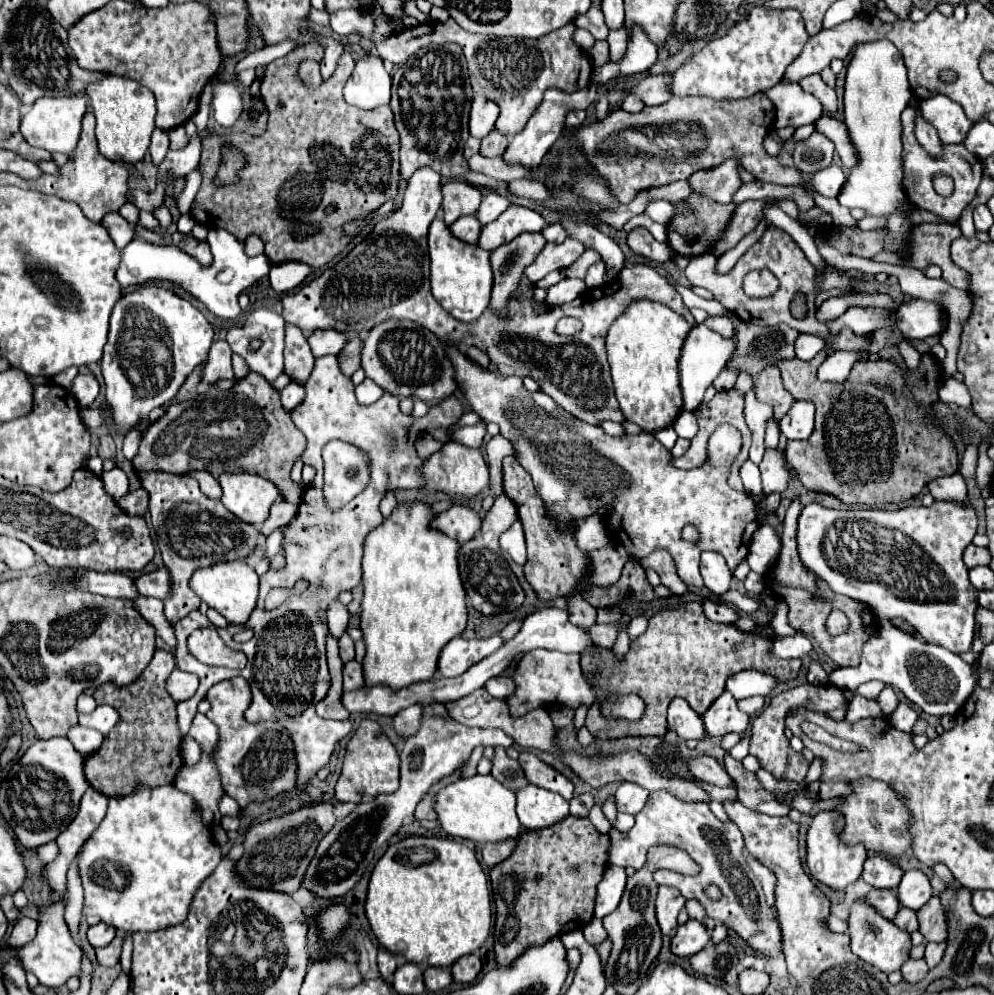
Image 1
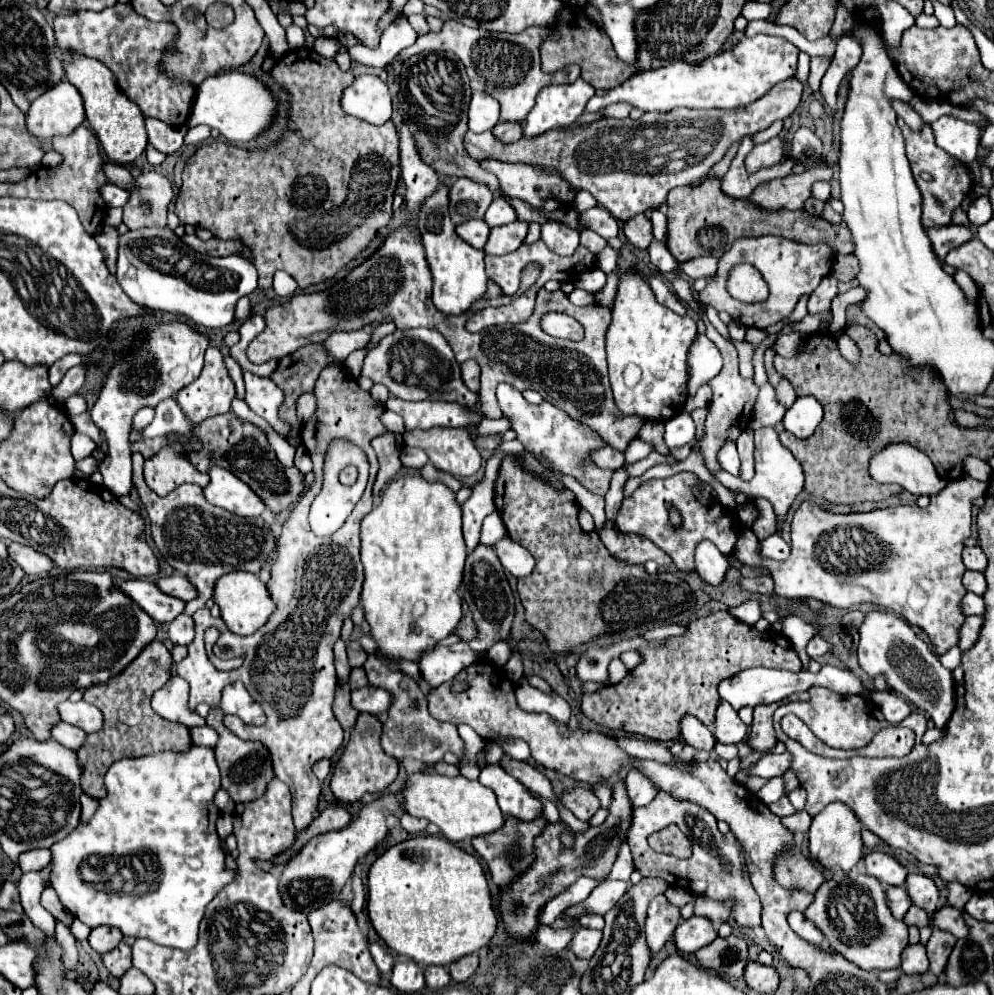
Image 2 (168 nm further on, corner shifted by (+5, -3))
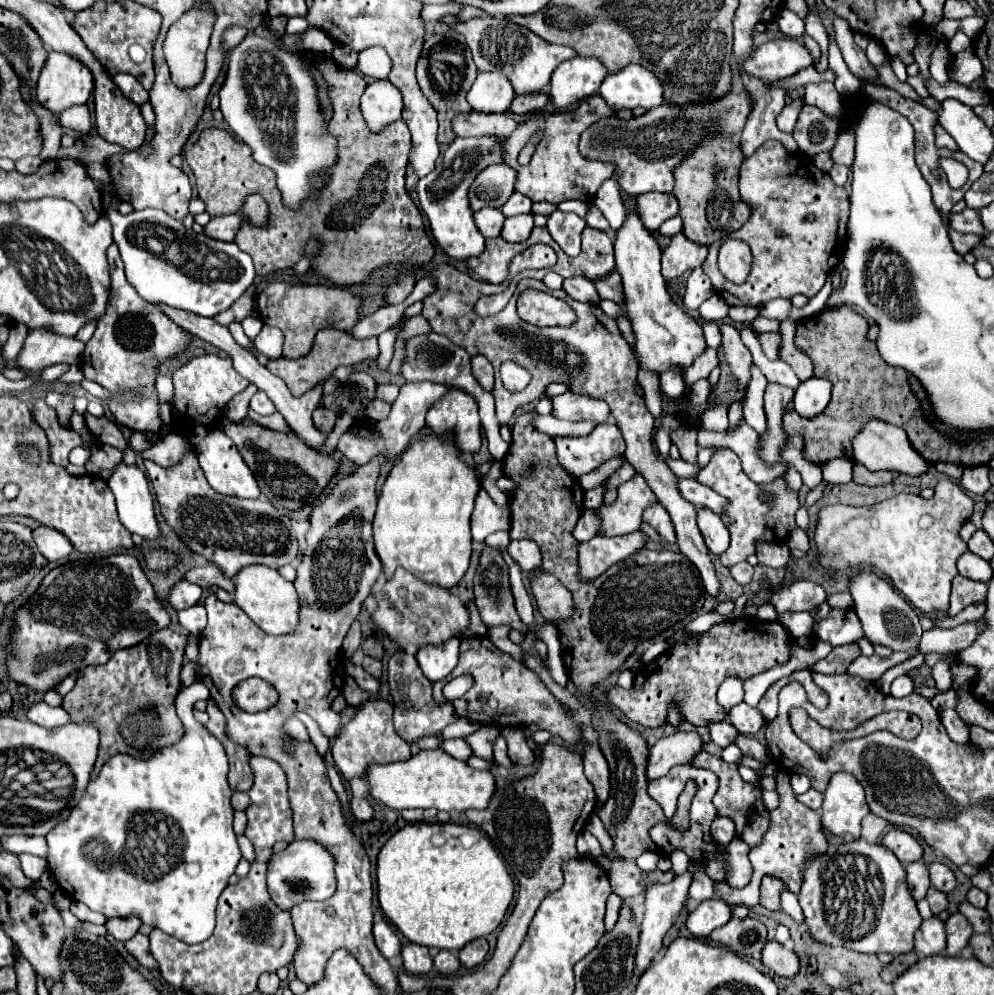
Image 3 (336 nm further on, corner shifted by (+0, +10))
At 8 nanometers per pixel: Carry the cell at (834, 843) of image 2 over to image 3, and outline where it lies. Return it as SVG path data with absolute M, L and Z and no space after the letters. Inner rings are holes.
M846 772L832 776L822 804L822 828L832 836L860 838L862 818L870 812L864 800L864 788Z

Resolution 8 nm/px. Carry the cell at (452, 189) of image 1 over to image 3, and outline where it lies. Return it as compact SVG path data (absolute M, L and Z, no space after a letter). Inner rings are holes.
M506 164L486 166L468 190L470 208L476 212L484 206L500 208L514 190L514 170Z

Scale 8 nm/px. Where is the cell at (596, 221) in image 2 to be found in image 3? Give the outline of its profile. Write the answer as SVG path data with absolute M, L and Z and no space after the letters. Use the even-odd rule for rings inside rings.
M570 200L570 202L562 202L558 204L560 210L566 210L566 212L576 212L578 216L586 216L586 212L590 210L590 202L582 202L582 200Z

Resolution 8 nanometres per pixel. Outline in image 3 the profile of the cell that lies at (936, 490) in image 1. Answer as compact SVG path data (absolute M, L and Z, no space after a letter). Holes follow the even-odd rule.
M870 420L870 424L866 424L866 428L862 428L862 432L854 438L854 458L872 472L896 470L908 476L922 476L930 468L930 462L926 462L922 454L908 442L908 436L902 428L880 420Z

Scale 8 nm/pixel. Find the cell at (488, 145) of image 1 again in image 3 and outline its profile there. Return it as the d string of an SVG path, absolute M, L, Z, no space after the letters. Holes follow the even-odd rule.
M538 92L538 96L516 96L512 100L512 114L518 114L518 116L526 116L526 114L534 114L534 112L540 112L540 108L546 106L546 94L544 92Z

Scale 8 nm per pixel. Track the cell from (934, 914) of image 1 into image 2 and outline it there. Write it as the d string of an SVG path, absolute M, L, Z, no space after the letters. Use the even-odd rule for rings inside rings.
M951 905L941 907L941 909L933 915L931 927L949 931L949 933L953 933L957 939L965 939L965 937L969 935L969 927L967 927L965 921L963 921L963 911L961 911L961 909L955 909L955 907L951 907Z

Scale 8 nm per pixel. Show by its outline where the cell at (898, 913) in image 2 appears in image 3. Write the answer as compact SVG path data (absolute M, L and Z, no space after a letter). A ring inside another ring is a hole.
M914 862L906 864L906 882L912 890L912 898L918 902L926 896L926 890L930 888L930 880L926 874L926 864L924 862Z

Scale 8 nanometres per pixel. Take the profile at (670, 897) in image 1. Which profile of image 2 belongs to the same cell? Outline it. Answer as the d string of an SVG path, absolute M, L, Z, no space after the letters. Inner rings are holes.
M657 895L651 901L647 909L645 933L647 933L647 943L653 955L673 937L679 921L681 921L679 907L671 905L665 895Z

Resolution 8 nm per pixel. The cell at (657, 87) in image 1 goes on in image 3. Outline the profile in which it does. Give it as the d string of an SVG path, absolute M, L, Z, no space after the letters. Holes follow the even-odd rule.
M600 94L590 96L588 100L584 100L582 104L578 104L578 108L570 108L566 112L554 112L548 116L538 116L538 118L528 118L522 120L522 128L518 128L518 132L514 132L514 136L510 136L504 142L504 162L516 170L516 182L514 182L514 190L526 194L532 202L552 202L552 204L560 204L564 200L584 200L590 202L598 190L598 186L612 176L614 166L612 164L602 164L602 162L594 162L594 160L586 160L584 156L580 156L578 152L578 138L582 134L584 128L588 128L590 124L594 124L594 120L606 118L618 114L618 118L630 118L632 112L630 110L620 110L614 112L614 108L608 106L606 100L602 100ZM542 130L544 138L536 144L536 150L530 158L528 164L518 164L518 154L520 150L528 144L530 136Z

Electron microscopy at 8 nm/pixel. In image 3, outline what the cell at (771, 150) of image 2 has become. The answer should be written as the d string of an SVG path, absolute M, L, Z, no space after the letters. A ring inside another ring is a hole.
M768 140L766 144L762 144L762 148L758 148L758 152L754 152L754 156L750 156L750 160L742 162L740 196L744 202L750 204L752 216L740 230L732 232L730 238L738 238L750 246L752 256L754 256L752 272L750 272L746 284L736 286L736 284L728 282L717 264L719 241L714 242L710 246L710 254L708 254L706 262L702 264L702 270L710 276L714 290L722 296L722 288L724 288L736 298L736 302L740 302L738 306L756 306L756 308L764 306L766 302L770 302L774 298L792 298L794 294L804 294L804 296L812 298L824 286L826 278L833 268L832 260L840 262L839 250L844 250L847 242L850 202L848 202L848 194L844 192L844 188L836 186L830 180L830 176L826 176L826 172L818 170L812 164L810 158L806 158L802 154L788 154L786 148L778 140ZM808 214L814 214L815 220L807 221ZM840 222L844 224L844 236L838 236Z

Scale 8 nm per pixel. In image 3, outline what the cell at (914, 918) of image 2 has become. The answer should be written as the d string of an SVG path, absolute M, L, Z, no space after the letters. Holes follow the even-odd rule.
M930 888L928 890L928 894L926 894L926 900L928 900L928 904L930 904L930 910L934 912L934 914L940 914L946 906L948 906L948 900L946 900L946 894L944 892L938 892L938 890L934 890L934 888Z

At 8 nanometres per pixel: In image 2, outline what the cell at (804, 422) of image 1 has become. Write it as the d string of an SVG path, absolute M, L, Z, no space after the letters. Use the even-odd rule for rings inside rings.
M799 397L785 413L783 425L789 433L799 439L807 439L813 435L817 425L821 423L823 407L815 397Z

